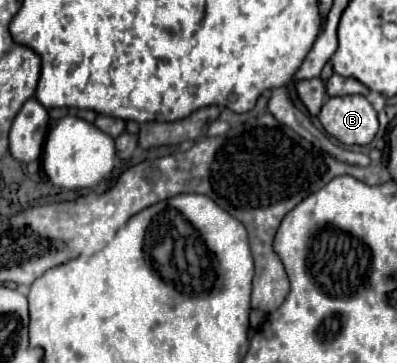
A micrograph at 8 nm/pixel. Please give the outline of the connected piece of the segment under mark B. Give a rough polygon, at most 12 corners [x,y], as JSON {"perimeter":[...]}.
{"perimeter":[[362,94],[328,98],[318,120],[348,146],[378,132]]}

